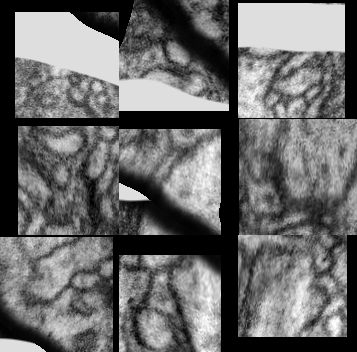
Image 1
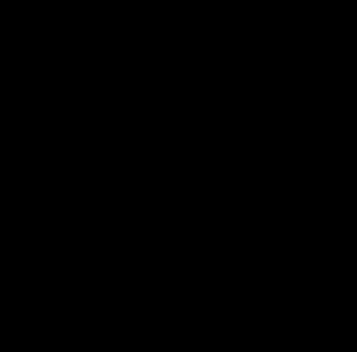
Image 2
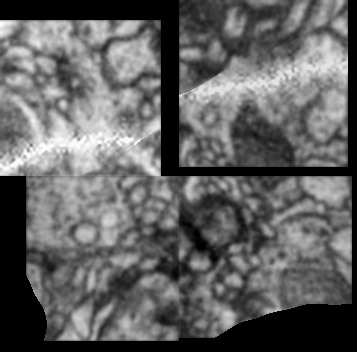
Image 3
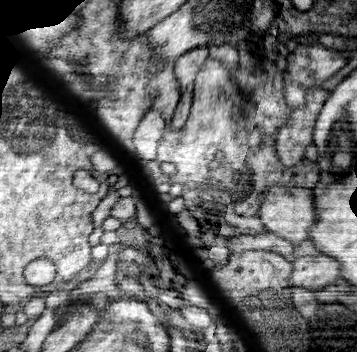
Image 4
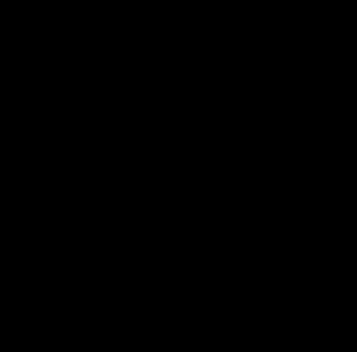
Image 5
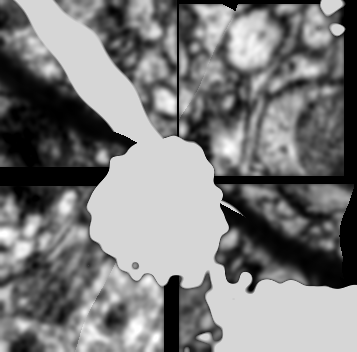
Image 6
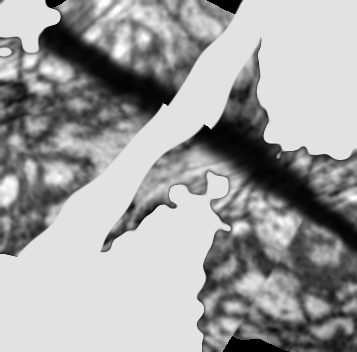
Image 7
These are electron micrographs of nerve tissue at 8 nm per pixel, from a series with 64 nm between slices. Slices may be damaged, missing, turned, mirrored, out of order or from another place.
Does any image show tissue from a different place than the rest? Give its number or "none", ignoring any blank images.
7

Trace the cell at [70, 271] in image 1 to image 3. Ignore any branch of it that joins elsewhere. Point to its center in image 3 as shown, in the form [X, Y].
[183, 16]

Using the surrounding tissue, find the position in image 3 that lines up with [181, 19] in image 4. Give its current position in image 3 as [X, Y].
[137, 44]

